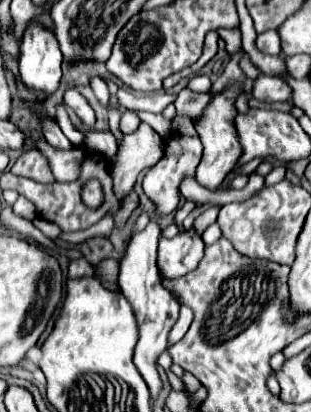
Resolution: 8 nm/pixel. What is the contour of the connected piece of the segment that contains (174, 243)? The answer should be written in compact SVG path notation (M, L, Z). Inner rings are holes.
M189 228L187 232L179 232L175 238L159 238L157 250L157 268L159 274L167 280L181 278L187 272L195 270L203 258L203 240L201 236Z

